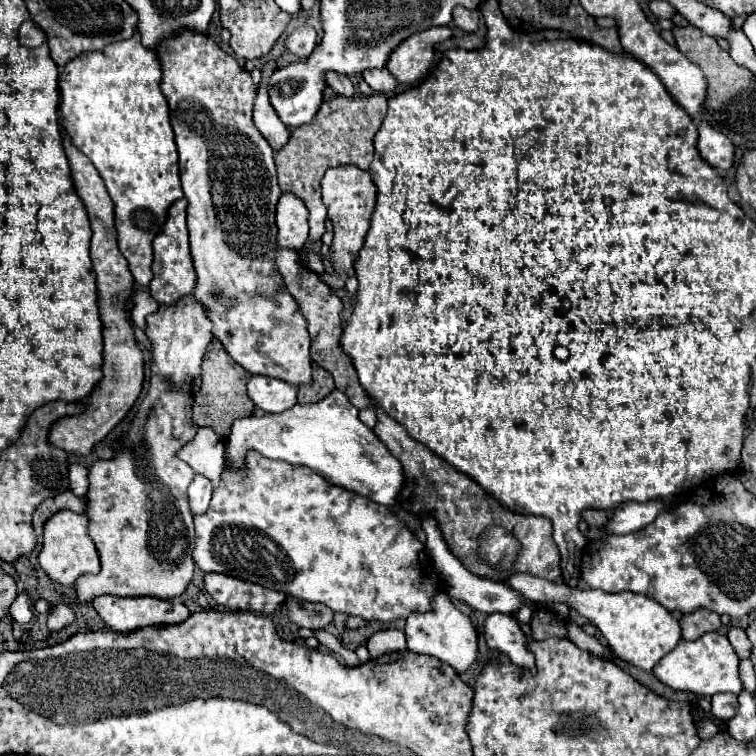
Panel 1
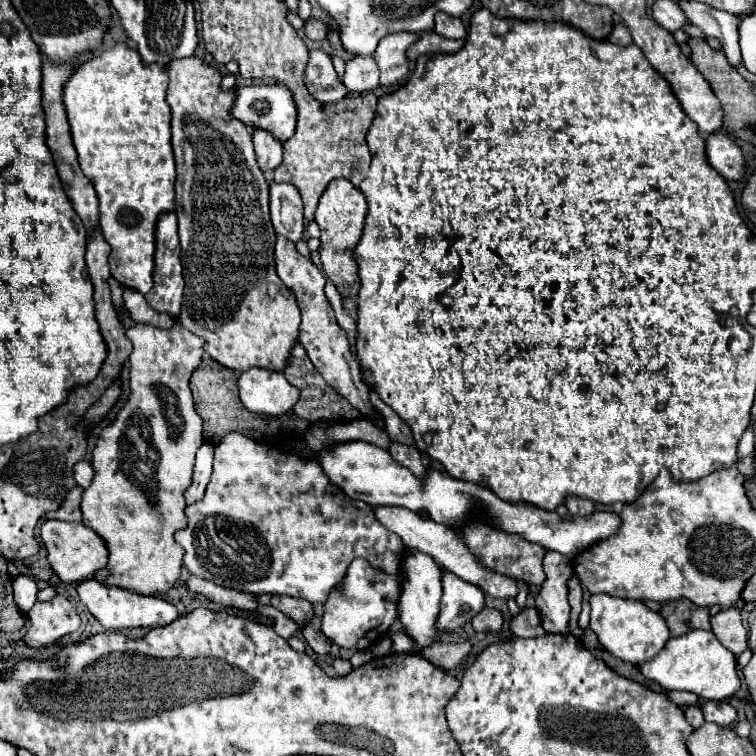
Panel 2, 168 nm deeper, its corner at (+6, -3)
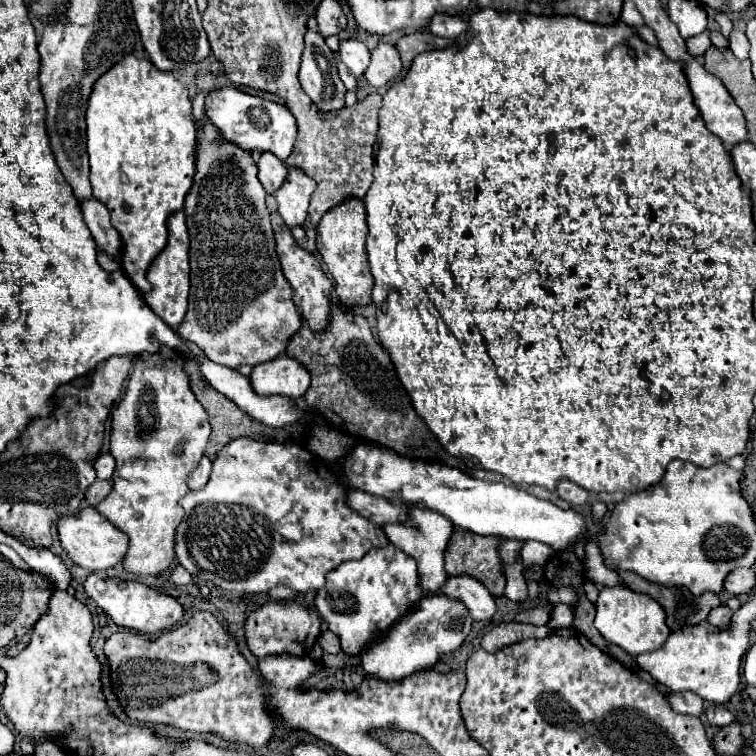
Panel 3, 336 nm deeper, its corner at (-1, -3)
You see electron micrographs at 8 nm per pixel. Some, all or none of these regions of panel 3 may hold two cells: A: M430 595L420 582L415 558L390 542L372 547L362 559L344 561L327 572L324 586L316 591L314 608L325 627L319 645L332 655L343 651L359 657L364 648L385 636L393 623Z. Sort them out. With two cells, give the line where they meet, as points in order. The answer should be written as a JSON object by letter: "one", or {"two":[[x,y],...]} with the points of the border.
{"A":{"two":[[324,628],[329,629],[338,638],[342,650]]}}

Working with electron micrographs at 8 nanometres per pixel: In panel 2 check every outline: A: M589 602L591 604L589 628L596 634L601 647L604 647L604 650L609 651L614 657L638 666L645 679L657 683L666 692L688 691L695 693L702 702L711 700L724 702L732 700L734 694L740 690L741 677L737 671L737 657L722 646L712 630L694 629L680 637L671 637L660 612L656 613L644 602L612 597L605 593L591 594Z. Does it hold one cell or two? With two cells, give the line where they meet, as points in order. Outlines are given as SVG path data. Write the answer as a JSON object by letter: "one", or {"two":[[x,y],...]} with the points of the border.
{"A":{"two":[[671,637],[654,658],[642,663],[638,667]]}}

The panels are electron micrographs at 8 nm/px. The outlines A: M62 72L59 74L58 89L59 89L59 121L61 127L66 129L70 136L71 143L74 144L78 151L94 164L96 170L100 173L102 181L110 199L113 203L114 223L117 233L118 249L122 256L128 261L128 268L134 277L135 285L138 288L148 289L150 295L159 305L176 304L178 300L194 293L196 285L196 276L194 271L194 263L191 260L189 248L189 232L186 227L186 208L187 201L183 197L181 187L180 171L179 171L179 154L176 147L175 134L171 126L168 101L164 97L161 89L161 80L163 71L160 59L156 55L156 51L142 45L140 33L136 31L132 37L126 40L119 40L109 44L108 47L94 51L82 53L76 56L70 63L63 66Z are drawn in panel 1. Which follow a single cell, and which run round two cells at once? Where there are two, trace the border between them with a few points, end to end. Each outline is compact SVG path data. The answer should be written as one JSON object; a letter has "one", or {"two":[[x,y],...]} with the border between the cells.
{"A":{"two":[[183,197],[167,209],[161,230],[153,238],[153,275],[147,288]]}}

